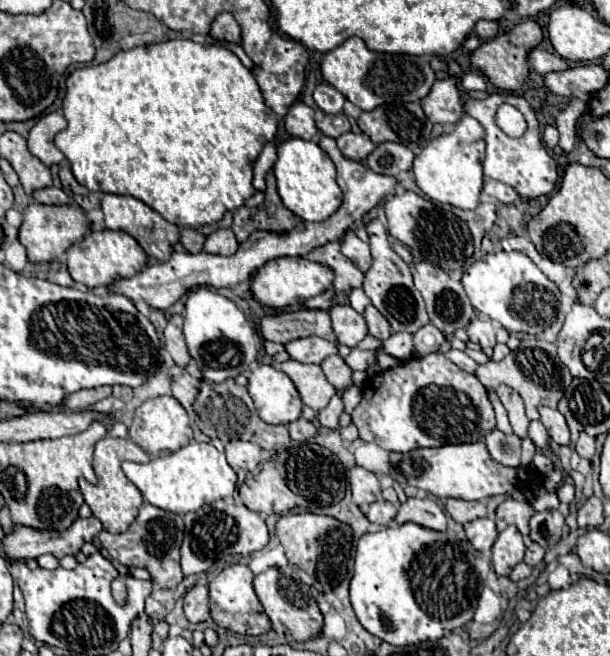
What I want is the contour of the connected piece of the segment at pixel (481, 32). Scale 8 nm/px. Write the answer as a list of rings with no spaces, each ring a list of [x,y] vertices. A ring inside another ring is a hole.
[[[478,20],[476,22],[476,34],[482,38],[482,40],[488,40],[488,38],[494,38],[498,34],[498,22],[492,22],[492,20]]]

